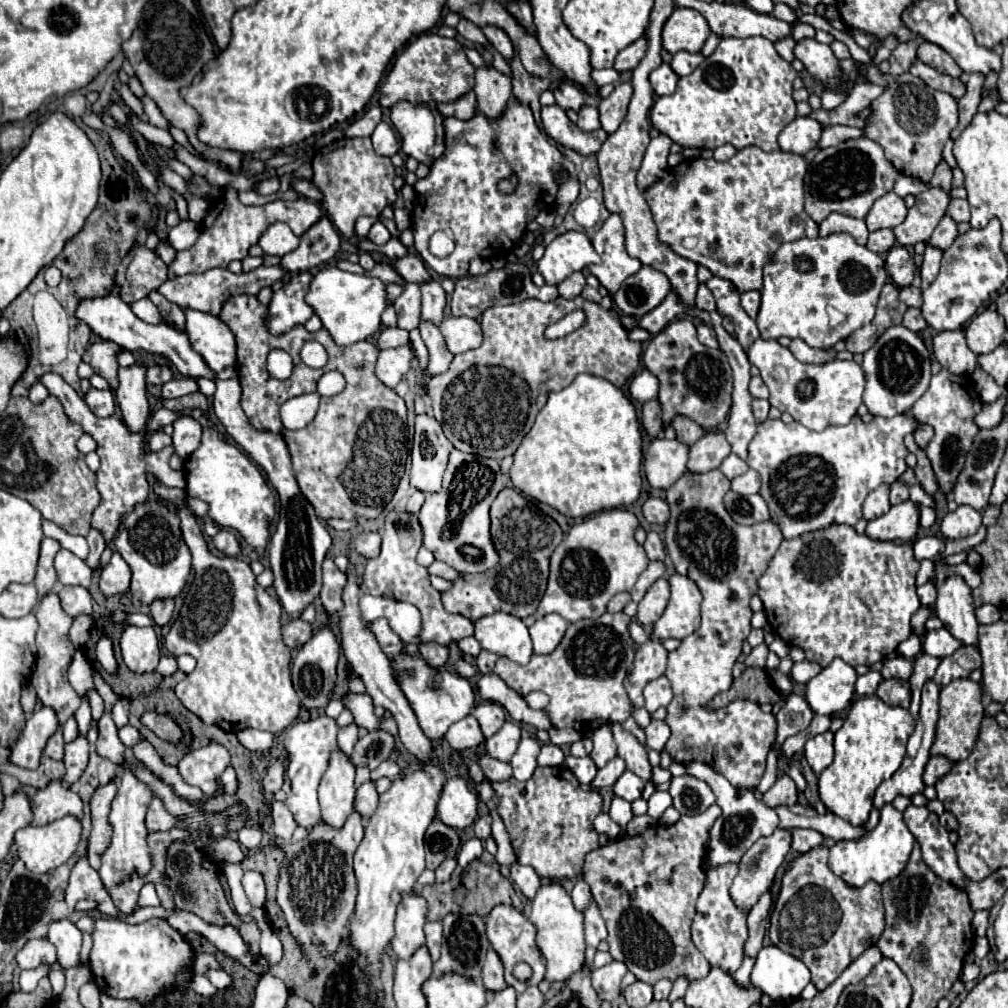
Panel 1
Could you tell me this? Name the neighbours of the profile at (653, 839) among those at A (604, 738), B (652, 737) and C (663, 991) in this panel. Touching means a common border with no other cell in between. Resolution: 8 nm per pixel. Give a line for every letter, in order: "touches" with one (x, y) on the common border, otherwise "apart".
A: apart
B: apart
C: touches (663, 978)

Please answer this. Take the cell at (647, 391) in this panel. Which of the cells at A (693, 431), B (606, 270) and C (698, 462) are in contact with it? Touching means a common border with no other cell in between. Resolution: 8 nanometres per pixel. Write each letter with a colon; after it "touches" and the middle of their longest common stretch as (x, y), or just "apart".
A: apart
B: apart
C: apart

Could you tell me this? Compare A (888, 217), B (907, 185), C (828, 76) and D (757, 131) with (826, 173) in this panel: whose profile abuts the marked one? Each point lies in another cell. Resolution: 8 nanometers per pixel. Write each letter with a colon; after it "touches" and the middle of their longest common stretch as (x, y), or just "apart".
A: touches (876, 199)
B: touches (895, 181)
C: apart
D: apart

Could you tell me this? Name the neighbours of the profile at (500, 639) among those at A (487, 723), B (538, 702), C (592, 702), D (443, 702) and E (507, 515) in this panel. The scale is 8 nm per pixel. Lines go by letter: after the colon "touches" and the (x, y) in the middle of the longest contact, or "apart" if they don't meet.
A: apart
B: apart
C: touches (515, 661)
D: apart
E: touches (500, 611)

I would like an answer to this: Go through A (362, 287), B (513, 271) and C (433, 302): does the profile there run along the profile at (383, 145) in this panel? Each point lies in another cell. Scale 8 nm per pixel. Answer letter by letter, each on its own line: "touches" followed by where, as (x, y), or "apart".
A: apart
B: apart
C: apart

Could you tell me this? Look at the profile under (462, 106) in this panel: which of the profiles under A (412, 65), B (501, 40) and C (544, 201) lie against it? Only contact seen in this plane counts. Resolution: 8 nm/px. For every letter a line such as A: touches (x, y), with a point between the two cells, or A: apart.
A: touches (453, 101)
B: apart
C: touches (461, 119)

